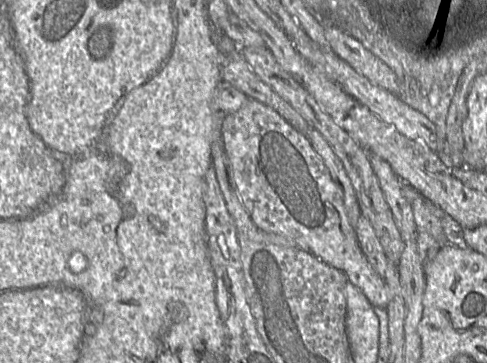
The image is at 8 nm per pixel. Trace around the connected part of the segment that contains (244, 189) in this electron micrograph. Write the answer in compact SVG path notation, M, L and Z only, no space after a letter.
M249 98L239 110L224 116L222 144L232 169L237 192L254 225L260 231L292 239L298 248L343 272L347 280L359 288L374 307L386 309L390 299L389 290L383 278L377 275L364 255L355 226L344 205L342 191L307 136L297 131L272 108Z

